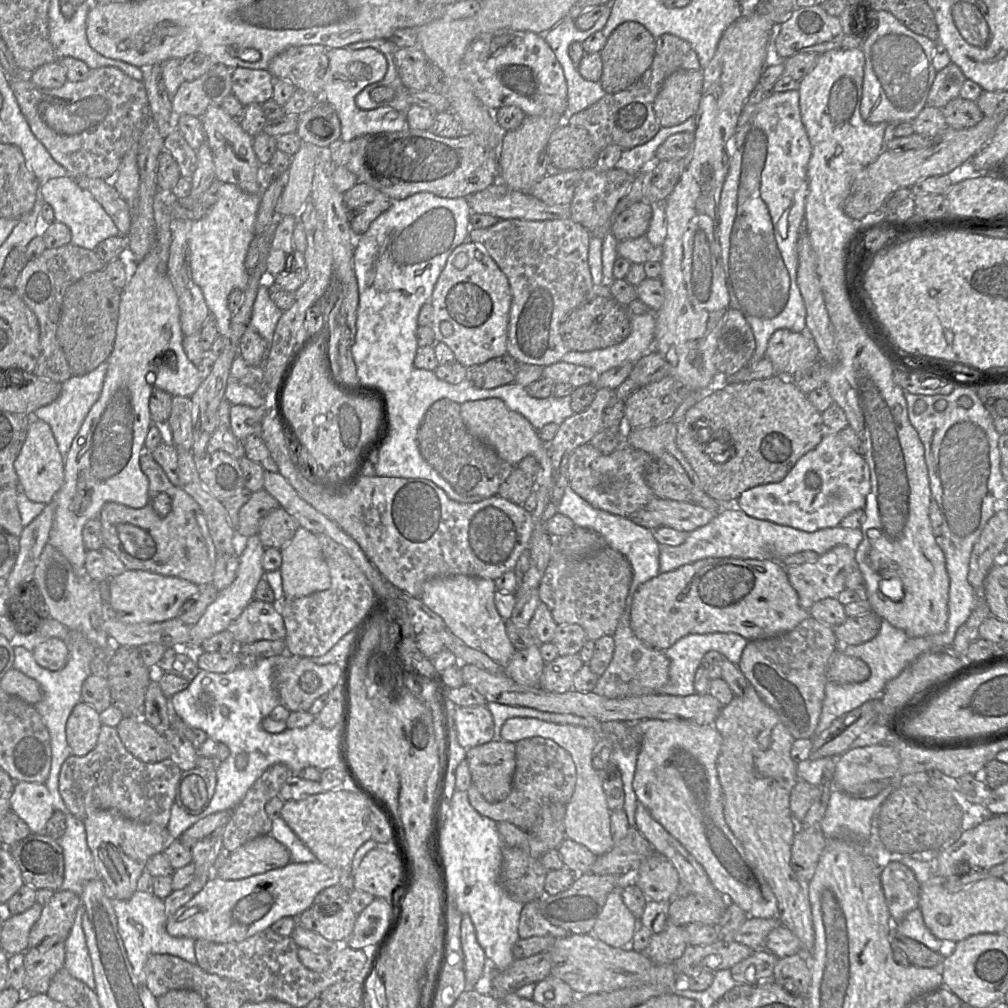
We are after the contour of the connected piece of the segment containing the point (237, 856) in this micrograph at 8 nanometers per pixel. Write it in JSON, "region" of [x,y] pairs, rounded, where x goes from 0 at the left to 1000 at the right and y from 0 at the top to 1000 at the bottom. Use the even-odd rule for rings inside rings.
{"region":[[[269,828],[256,829],[228,845],[211,869],[221,873],[237,873],[289,855],[287,843]]]}

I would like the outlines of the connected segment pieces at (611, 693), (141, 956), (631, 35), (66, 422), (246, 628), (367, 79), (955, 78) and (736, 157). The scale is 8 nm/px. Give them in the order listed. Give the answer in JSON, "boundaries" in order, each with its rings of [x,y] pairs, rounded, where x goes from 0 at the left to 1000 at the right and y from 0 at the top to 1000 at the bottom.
{"boundaries":[[[[619,606],[614,614],[608,629],[608,653],[588,685],[593,689],[606,693],[652,688],[653,684],[660,680],[664,673],[665,655],[659,646],[648,644],[631,632],[626,623],[625,608],[626,606]]],[[[135,884],[127,893],[110,892],[116,911],[118,927],[121,931],[126,949],[132,964],[142,976],[145,974],[144,956],[151,946],[169,946],[194,956],[193,933],[188,930],[171,930],[165,924],[166,909],[163,894],[152,886]]],[[[621,21],[610,28],[595,51],[597,59],[595,82],[600,91],[611,92],[630,82],[647,63],[650,51],[651,39],[636,23]]],[[[104,358],[87,371],[70,373],[62,380],[60,393],[54,399],[37,406],[31,413],[46,419],[51,424],[58,445],[63,453],[66,451],[84,415],[100,392],[106,365],[107,361]]],[[[251,594],[225,624],[235,640],[257,635],[282,635],[284,624],[271,598]]],[[[342,48],[325,49],[326,66],[321,75],[318,99],[326,102],[333,110],[338,123],[338,139],[346,141],[363,133],[396,131],[404,126],[403,114],[389,106],[360,109],[354,106],[352,97],[367,83],[378,80],[384,71],[384,61],[376,51],[363,48],[346,51]]],[[[943,62],[929,72],[920,98],[920,105],[936,107],[943,99],[952,96],[952,89],[958,79],[953,68]]],[[[792,89],[765,91],[753,102],[739,102],[722,148],[722,171],[712,204],[712,239],[724,293],[724,306],[738,313],[750,339],[742,362],[759,354],[762,338],[769,328],[782,326],[786,329],[801,329],[800,305],[790,280],[790,272],[791,238],[798,222],[804,155],[805,144],[794,116]]]]}

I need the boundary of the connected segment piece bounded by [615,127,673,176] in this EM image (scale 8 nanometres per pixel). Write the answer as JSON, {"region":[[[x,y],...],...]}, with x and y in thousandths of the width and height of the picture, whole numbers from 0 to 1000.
{"region":[[[658,126],[642,142],[619,149],[610,166],[631,175],[650,161],[652,147],[666,134],[666,126]]]}

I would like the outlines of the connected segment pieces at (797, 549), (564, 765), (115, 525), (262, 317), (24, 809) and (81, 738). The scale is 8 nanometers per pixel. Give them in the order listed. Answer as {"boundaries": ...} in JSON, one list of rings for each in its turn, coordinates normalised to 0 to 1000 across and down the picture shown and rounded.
{"boundaries":[[[[718,503],[702,520],[683,529],[676,541],[656,542],[654,565],[655,568],[662,568],[699,554],[769,556],[775,559],[778,554],[787,550],[807,547],[815,551],[833,541],[849,547],[855,535],[854,524],[839,525],[830,522],[799,528],[743,513],[730,503]]],[[[531,730],[512,737],[512,763],[508,781],[502,793],[484,796],[468,777],[463,784],[468,801],[491,815],[503,814],[521,825],[531,818],[538,801],[545,796],[563,798],[571,786],[572,762],[567,750],[547,733]]],[[[150,448],[140,450],[139,464],[148,476],[147,499],[138,505],[104,499],[98,512],[102,542],[117,552],[125,565],[177,572],[197,582],[210,578],[215,547],[199,503],[181,484],[170,479]]],[[[258,283],[246,324],[255,328],[265,339],[261,359],[265,356],[274,322],[281,309],[269,298],[266,285]]],[[[15,776],[11,805],[25,814],[31,826],[44,826],[54,804],[53,792],[46,778]]],[[[79,695],[72,702],[65,718],[65,731],[72,749],[84,750],[97,736],[101,716],[99,707]]]]}

